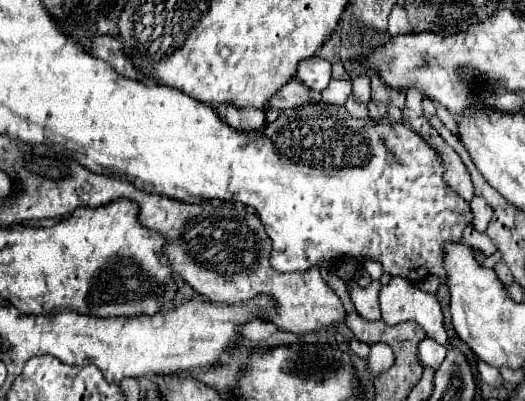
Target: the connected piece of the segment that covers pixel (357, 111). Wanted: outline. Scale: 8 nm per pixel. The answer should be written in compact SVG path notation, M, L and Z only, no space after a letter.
M351 93L345 103L345 108L347 108L350 116L359 117L359 118L368 118L369 113L367 107L354 100L354 96Z

